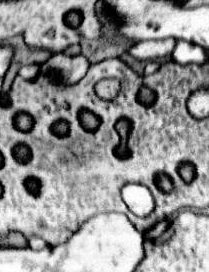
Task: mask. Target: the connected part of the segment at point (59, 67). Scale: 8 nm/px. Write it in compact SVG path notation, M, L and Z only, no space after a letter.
M58 53L58 55L50 57L50 59L40 67L40 71L42 71L42 73L60 75L64 83L72 85L72 83L80 81L80 79L86 75L88 67L90 67L90 63L88 63L88 59L86 59L84 55L70 57L70 55L60 55L60 53Z

